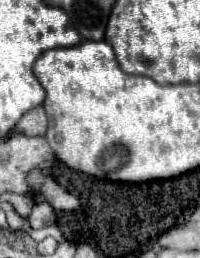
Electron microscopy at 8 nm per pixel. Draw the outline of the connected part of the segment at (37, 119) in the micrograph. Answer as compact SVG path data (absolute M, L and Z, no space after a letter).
M36 106L32 110L28 110L20 122L16 124L16 132L18 134L26 134L26 136L44 136L46 134L46 128L48 128L48 118L46 118L46 112L42 106Z

